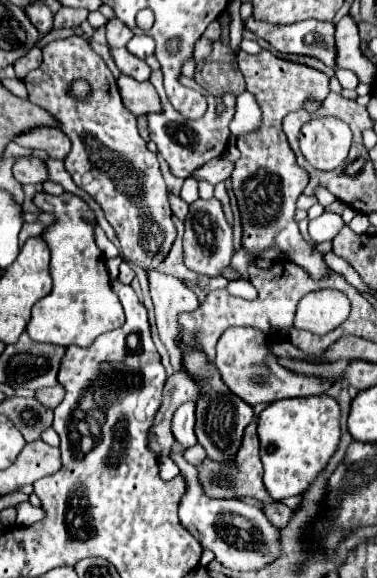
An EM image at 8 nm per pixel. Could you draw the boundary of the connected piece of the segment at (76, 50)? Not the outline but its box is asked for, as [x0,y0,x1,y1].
[23,35,177,269]

